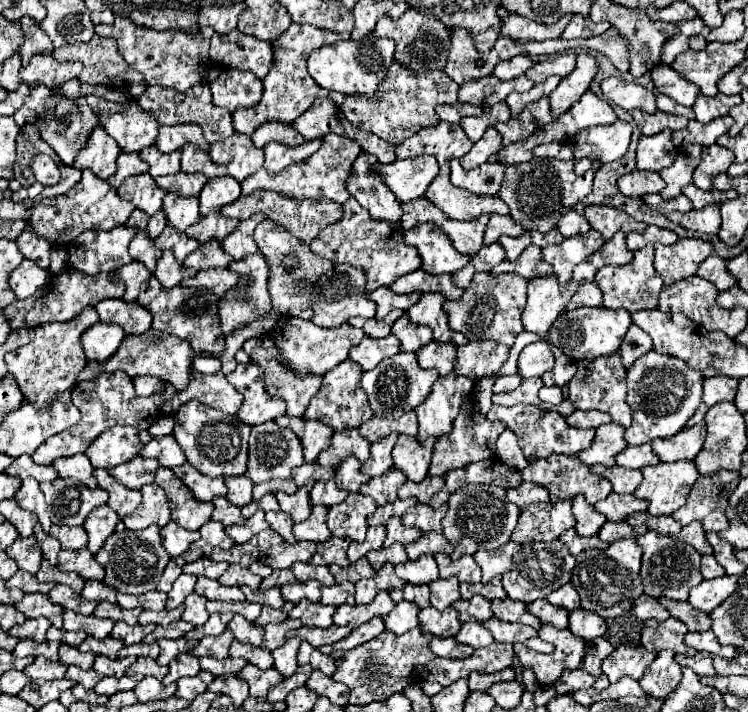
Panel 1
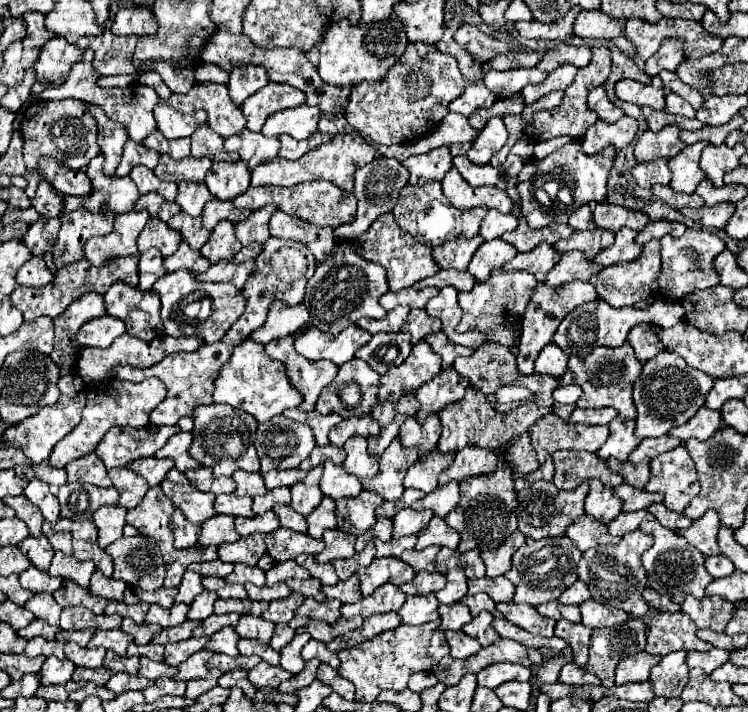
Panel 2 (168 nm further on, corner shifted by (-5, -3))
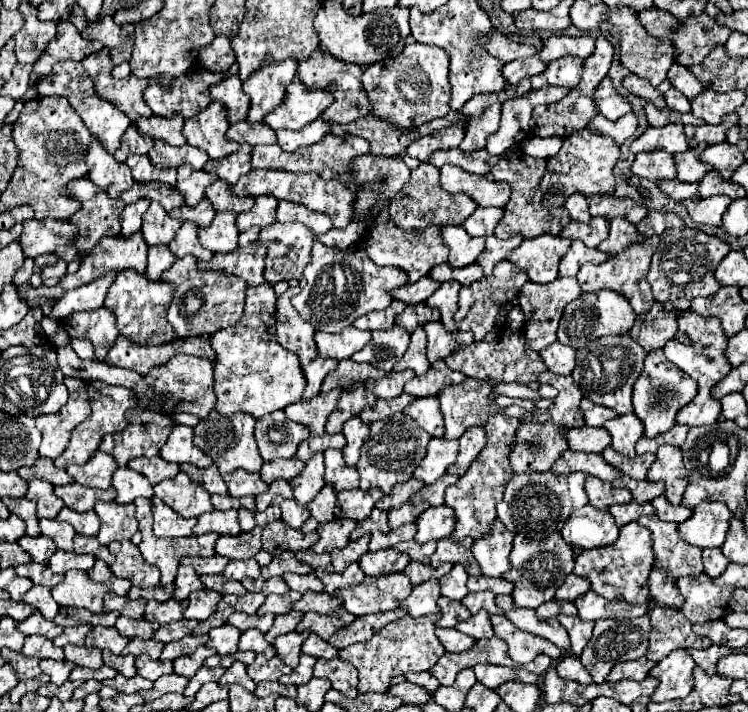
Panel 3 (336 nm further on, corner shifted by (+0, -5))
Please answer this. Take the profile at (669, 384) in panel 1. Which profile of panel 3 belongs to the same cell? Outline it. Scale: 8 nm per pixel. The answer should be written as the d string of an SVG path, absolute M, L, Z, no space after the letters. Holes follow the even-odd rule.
M662 349L648 353L644 361L644 371L634 383L634 413L644 423L644 435L658 437L666 433L676 423L676 413L680 411L680 407L684 407L696 397L696 389L696 381L692 381L692 377L688 377L680 367L672 365L664 357Z

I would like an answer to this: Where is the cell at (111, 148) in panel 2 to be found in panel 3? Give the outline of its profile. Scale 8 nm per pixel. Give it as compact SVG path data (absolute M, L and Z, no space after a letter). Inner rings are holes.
M60 61L60 65L56 65L56 73L52 73L52 77L48 77L48 81L42 81L42 85L38 85L38 95L66 97L70 101L70 105L78 111L78 115L82 117L82 121L86 123L90 133L100 139L100 143L108 149L108 153L114 153L120 147L120 137L132 123L132 121L128 121L128 117L124 117L124 113L120 113L120 109L116 109L110 101L104 101L96 93L94 81L88 77L88 73L84 73L82 63L78 63L78 61Z

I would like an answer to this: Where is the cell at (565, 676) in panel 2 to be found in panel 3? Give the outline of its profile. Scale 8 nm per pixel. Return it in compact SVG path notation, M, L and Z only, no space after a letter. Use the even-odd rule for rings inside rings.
M566 655L566 657L556 665L556 671L560 673L560 677L570 679L570 681L580 681L582 685L590 685L590 683L592 683L590 673L580 665L580 659L578 659L578 657Z

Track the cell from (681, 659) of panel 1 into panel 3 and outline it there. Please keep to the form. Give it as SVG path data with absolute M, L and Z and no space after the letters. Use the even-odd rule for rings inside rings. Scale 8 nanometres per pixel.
M710 645L708 649L688 649L688 653L694 657L696 665L700 665L708 675L714 675L718 659L728 655L730 649L724 645Z

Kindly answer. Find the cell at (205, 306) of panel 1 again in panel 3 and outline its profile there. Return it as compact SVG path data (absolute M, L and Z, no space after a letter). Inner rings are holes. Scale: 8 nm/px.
M194 257L176 259L174 265L162 275L162 279L172 281L176 285L176 295L168 309L168 321L180 337L196 337L202 333L212 335L240 321L248 287L244 279L224 271L200 271L196 267Z

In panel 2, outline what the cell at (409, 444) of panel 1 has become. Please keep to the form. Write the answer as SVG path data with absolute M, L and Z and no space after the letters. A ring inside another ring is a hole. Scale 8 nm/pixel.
M429 415L423 423L417 423L413 417L407 417L399 429L399 439L403 447L417 447L419 459L425 459L429 451L437 449L441 437L441 423L437 415Z

